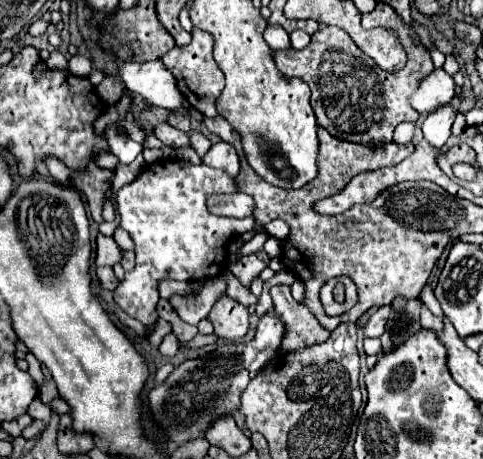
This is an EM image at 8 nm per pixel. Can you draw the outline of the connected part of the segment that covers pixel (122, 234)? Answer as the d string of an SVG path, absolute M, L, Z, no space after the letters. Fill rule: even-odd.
M118 226L115 229L114 235L113 235L115 241L117 242L117 244L124 250L133 250L135 249L135 245L133 240L131 239L129 233L124 230L123 228L121 228L120 226Z

